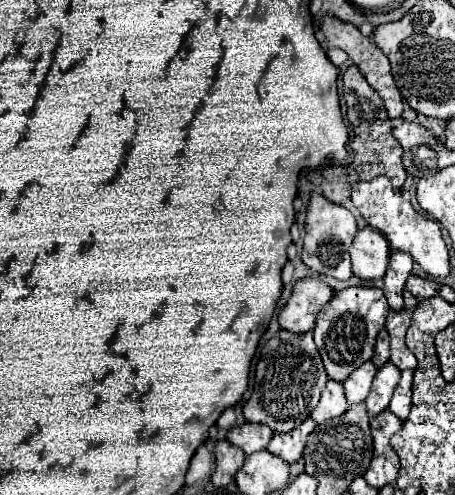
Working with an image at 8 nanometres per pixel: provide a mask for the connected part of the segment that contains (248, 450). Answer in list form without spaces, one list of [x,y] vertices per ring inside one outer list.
[[[246,422],[244,426],[228,430],[226,440],[230,440],[234,446],[242,448],[246,456],[250,456],[254,452],[266,450],[266,446],[268,446],[268,442],[270,442],[272,436],[274,436],[274,432],[266,424]]]

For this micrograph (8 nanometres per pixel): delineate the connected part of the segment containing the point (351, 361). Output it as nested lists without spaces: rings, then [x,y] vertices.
[[[354,286],[334,294],[334,298],[318,314],[318,322],[314,328],[314,340],[330,380],[344,382],[348,374],[352,374],[358,366],[374,356],[374,342],[378,332],[384,328],[388,312],[390,308],[380,288]]]

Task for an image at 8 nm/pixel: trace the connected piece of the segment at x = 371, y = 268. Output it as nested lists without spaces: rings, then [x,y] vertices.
[[[366,226],[354,238],[350,258],[354,276],[358,276],[360,280],[378,280],[386,274],[390,260],[390,246],[378,230]]]

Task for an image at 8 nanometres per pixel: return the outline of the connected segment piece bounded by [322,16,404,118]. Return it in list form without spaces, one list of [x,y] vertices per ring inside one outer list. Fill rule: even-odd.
[[[324,16],[324,18],[322,18],[322,32],[324,32],[326,42],[328,42],[330,48],[340,48],[340,50],[344,50],[344,52],[350,56],[350,60],[360,68],[360,72],[364,74],[364,78],[368,80],[368,84],[382,96],[382,100],[384,100],[384,104],[386,104],[386,110],[388,110],[388,116],[390,116],[390,118],[400,118],[402,112],[404,112],[402,96],[400,96],[400,92],[398,92],[398,88],[396,88],[396,84],[394,84],[394,78],[392,78],[392,74],[390,74],[390,62],[388,62],[388,58],[378,50],[378,46],[376,46],[370,38],[364,38],[356,26],[348,24],[348,22],[340,22],[340,20],[334,18],[334,16]]]

